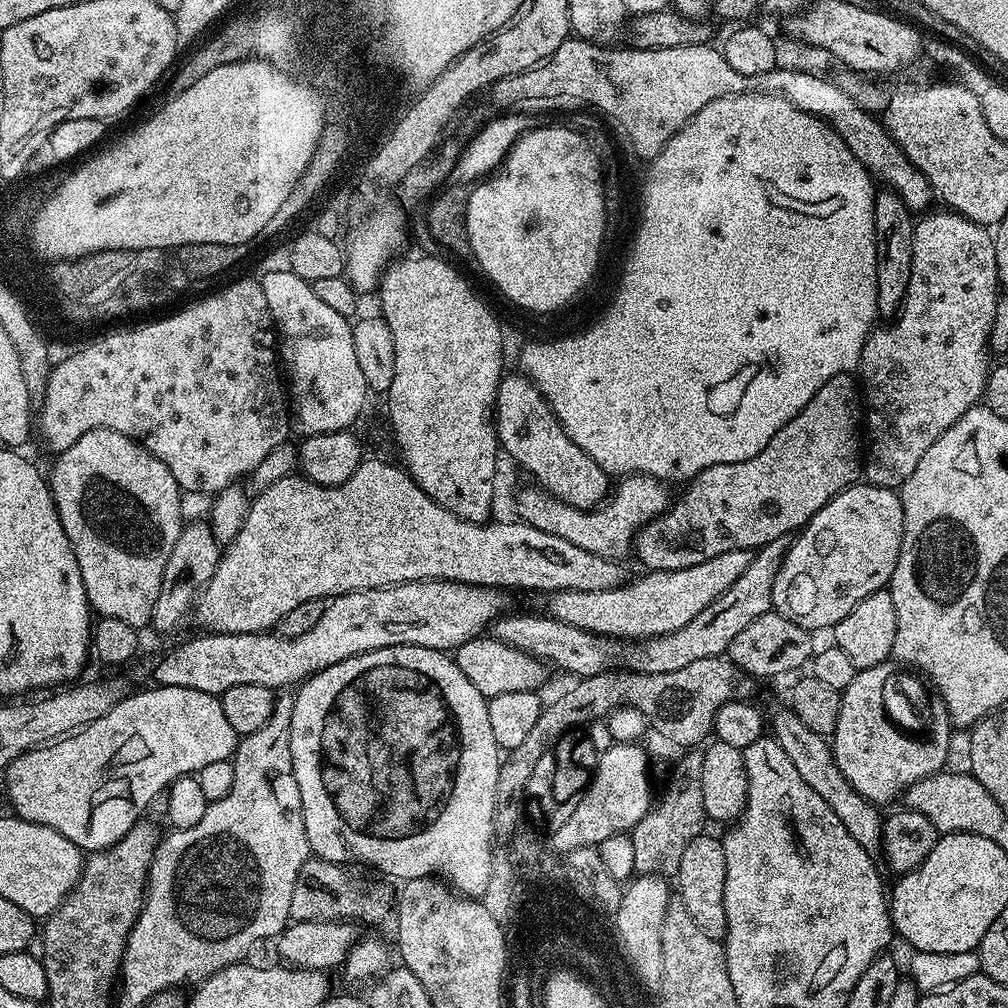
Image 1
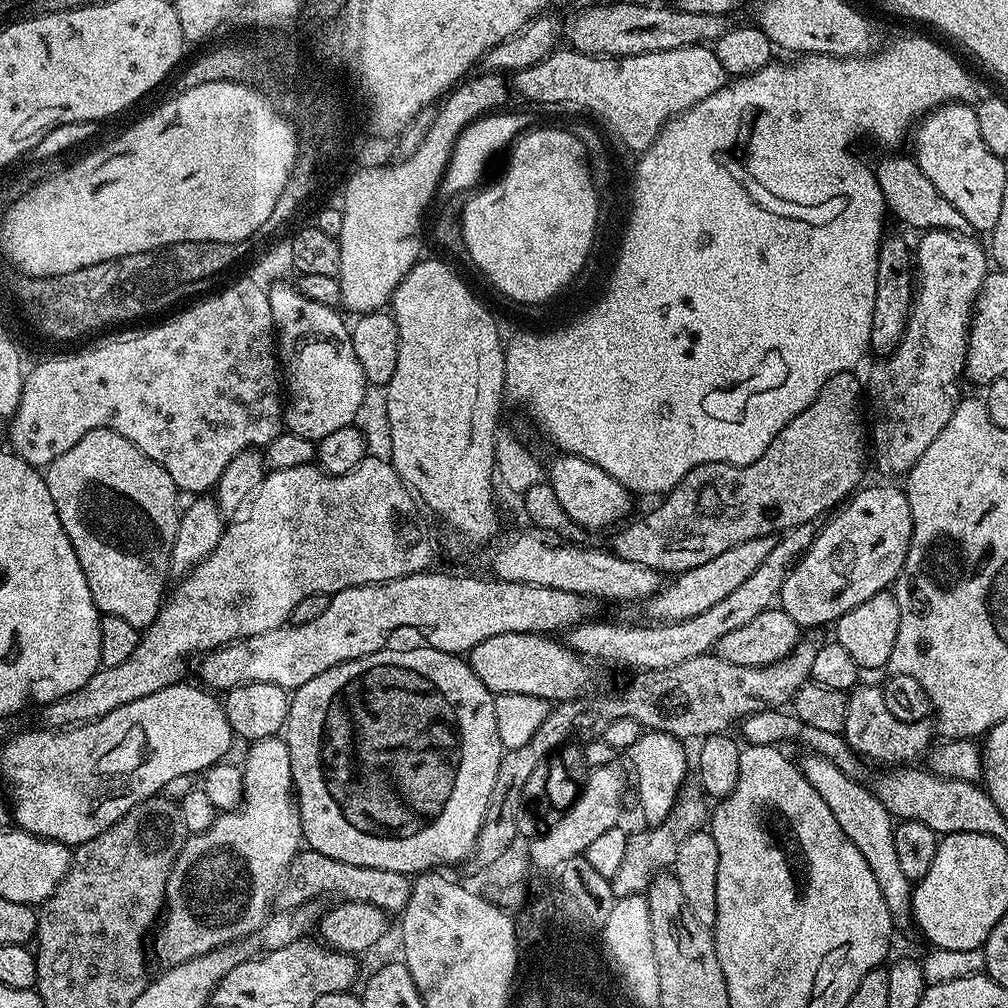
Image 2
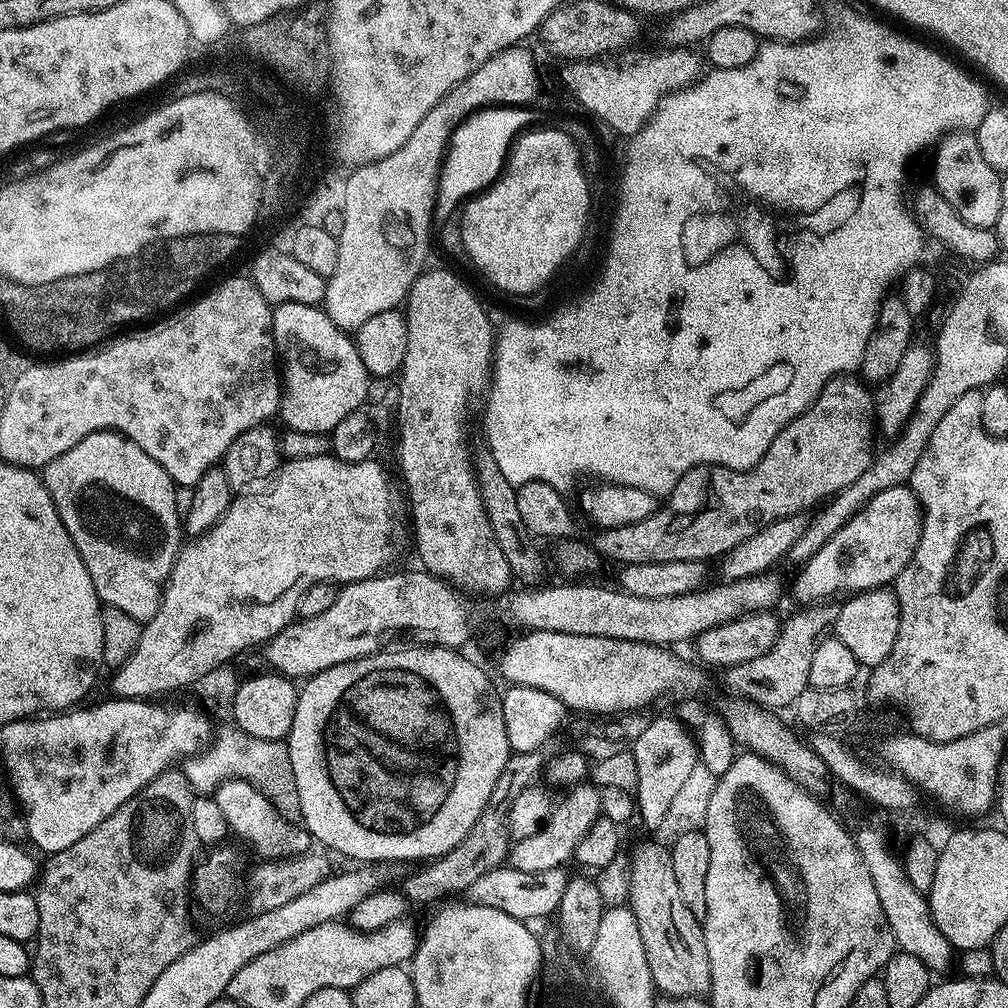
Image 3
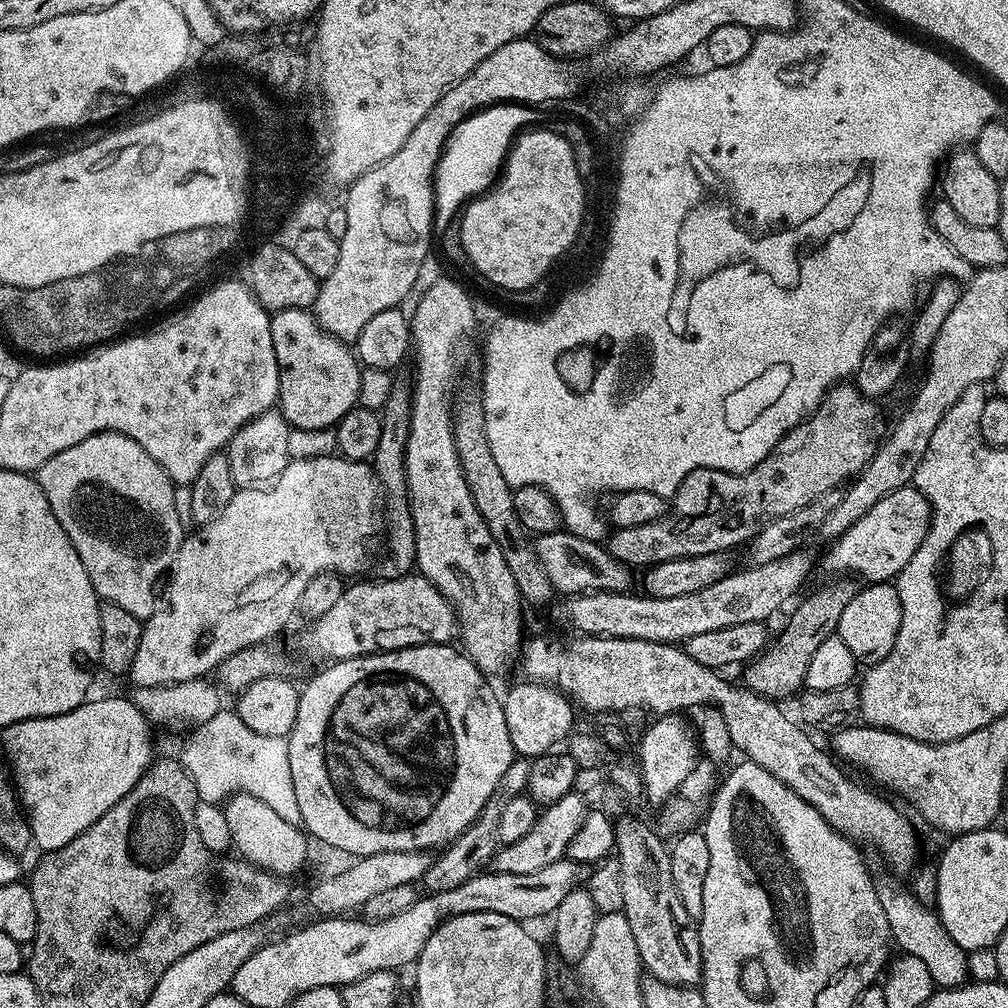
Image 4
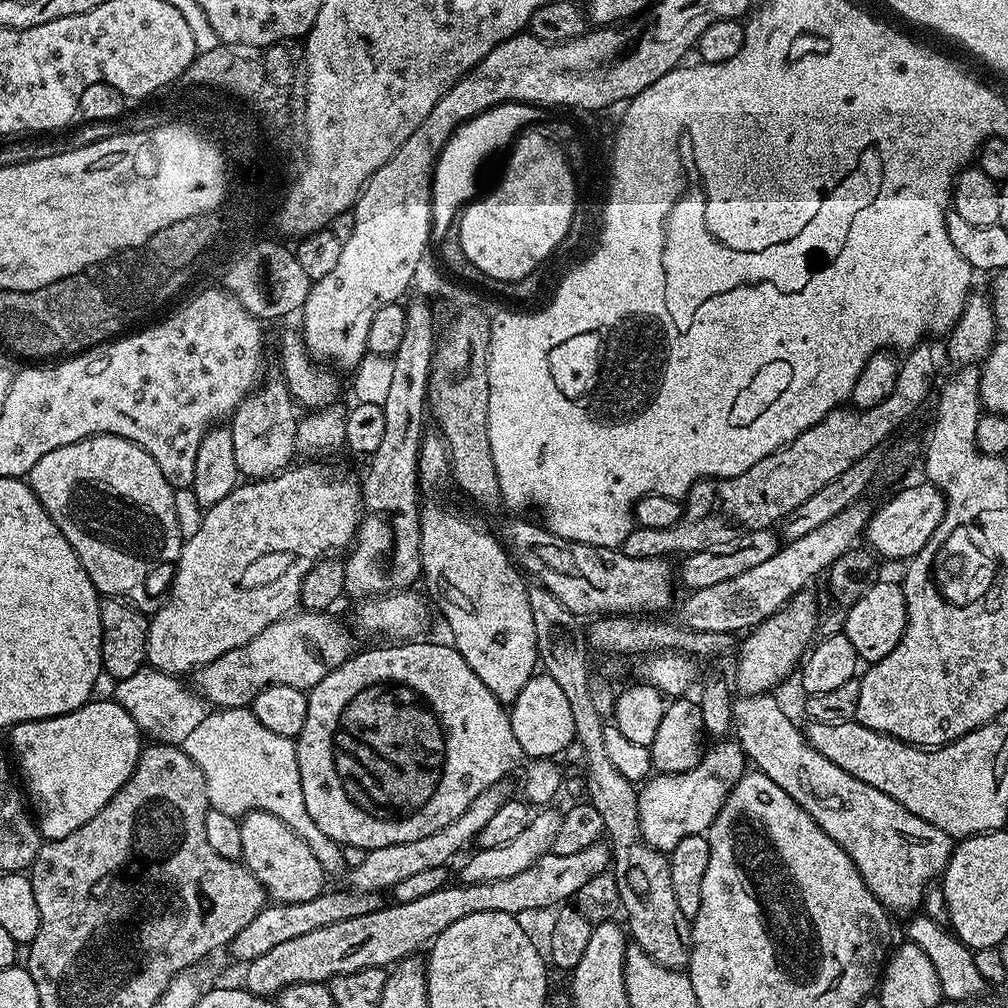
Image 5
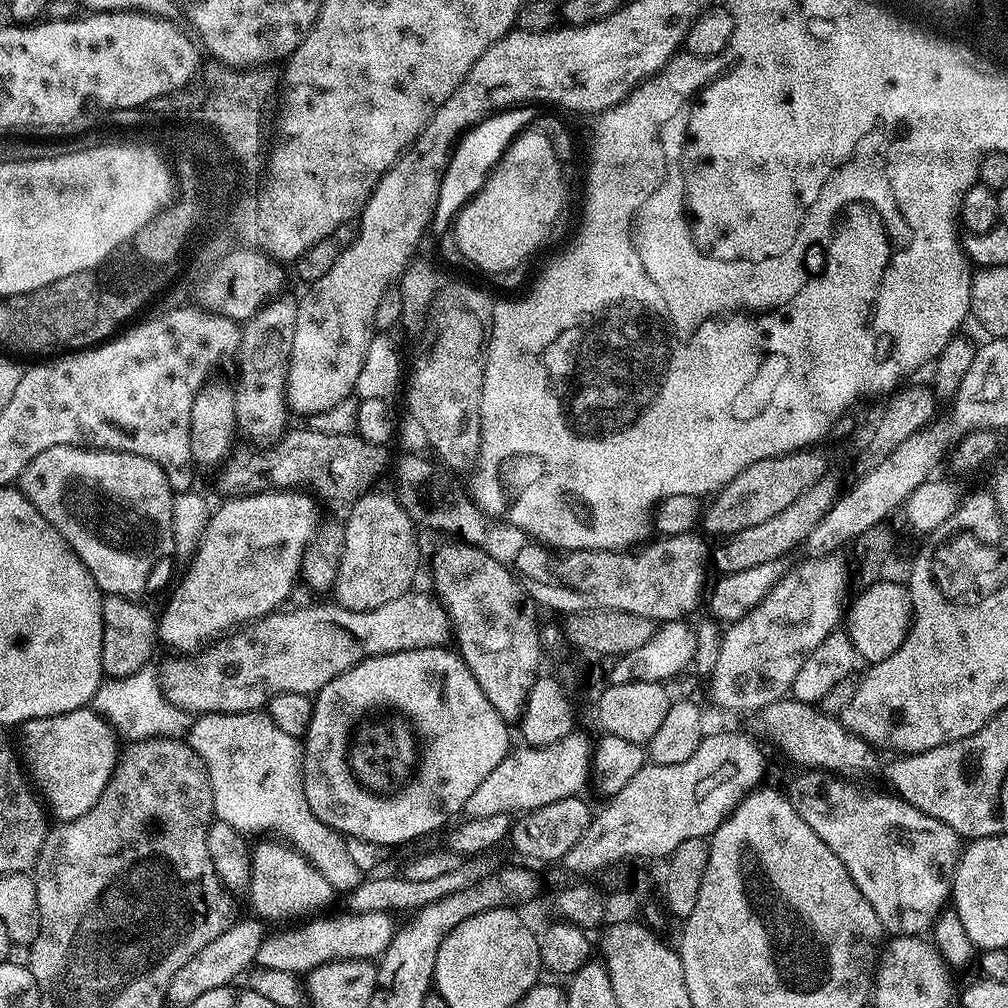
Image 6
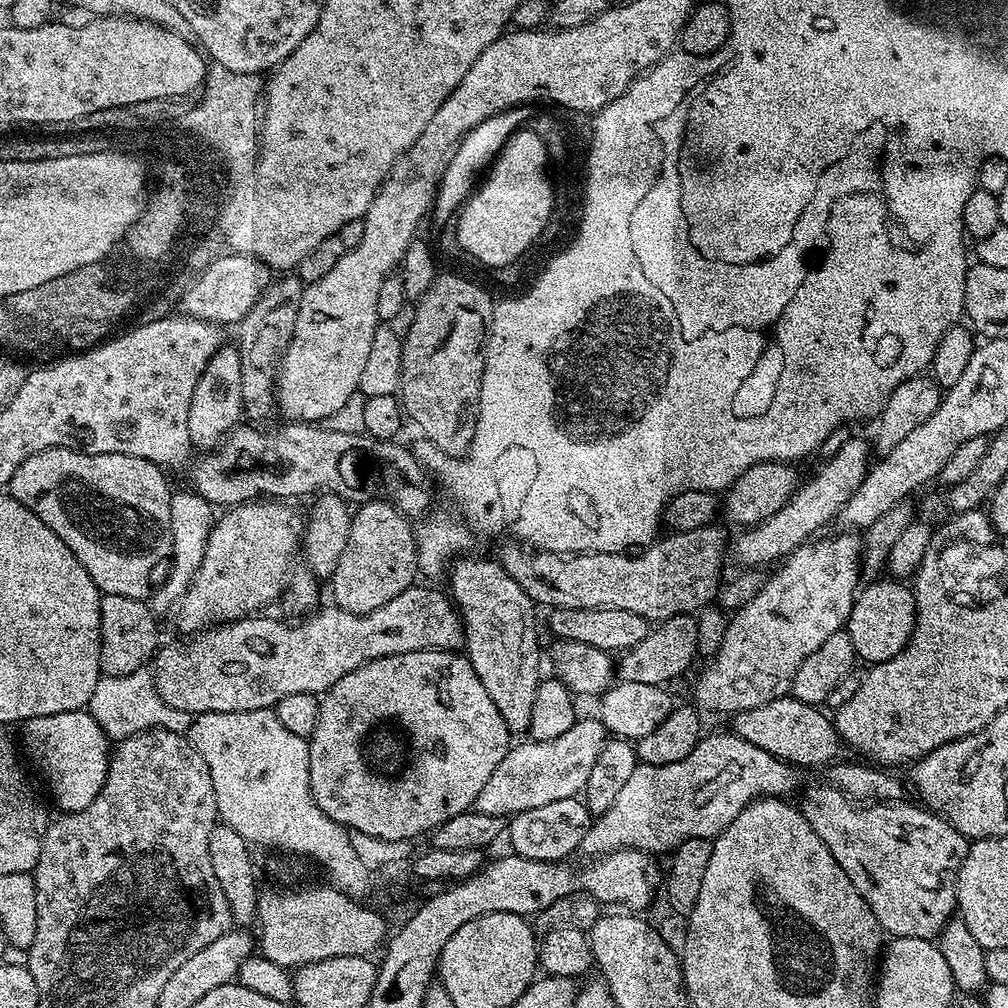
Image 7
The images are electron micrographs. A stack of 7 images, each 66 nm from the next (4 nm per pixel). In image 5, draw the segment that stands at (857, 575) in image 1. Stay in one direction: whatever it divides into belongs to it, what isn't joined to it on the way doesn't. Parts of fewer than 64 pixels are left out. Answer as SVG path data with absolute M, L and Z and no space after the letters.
M927 482L920 485L912 484L901 492L896 492L877 512L873 511L868 517L866 525L867 547L875 552L877 557L888 560L900 559L907 561L909 557L917 556L930 542L930 534L938 530L939 517L944 515L948 501L938 488Z

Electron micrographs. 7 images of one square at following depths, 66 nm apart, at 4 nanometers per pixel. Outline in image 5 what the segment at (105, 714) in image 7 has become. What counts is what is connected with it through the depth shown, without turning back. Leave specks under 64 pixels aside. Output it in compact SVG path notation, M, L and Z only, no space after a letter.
M151 666L140 668L128 679L115 683L115 692L112 693L117 704L134 718L140 730L152 736L151 739L164 744L181 745L207 716L208 708L205 701L190 688L189 690L179 681L179 677L171 673L158 671Z

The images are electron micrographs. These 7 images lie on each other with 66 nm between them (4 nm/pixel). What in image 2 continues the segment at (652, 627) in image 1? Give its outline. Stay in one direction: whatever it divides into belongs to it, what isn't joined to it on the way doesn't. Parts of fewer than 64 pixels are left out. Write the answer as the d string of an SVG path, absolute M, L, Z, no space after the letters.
M763 536L762 538L750 538L750 542L742 542L726 554L718 554L718 558L710 558L710 562L702 562L702 566L694 566L694 570L686 570L679 573L675 578L663 585L660 591L648 597L646 607L656 622L675 622L678 620L689 620L692 616L702 614L702 610L710 610L714 602L722 602L730 590L738 590L758 565L774 550L776 536Z

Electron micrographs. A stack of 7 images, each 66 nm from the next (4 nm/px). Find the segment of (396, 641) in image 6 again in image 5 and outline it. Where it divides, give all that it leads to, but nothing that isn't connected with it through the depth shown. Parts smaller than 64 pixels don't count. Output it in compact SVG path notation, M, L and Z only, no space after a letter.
M300 610L295 614L283 616L278 622L266 626L266 630L262 630L262 634L250 638L250 642L246 642L246 646L226 650L226 654L222 654L222 658L214 658L214 662L195 669L195 691L209 705L222 709L249 707L261 688L271 684L311 690L318 682L322 682L322 678L326 678L326 674L330 674L338 666L345 664L354 654L354 647L352 648L353 629L351 627L348 629L338 617L332 615L336 614Z

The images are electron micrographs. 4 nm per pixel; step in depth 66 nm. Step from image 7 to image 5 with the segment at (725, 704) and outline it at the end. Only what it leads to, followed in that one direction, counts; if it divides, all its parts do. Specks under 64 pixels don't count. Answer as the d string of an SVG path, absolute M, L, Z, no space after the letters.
M812 590L797 592L780 611L756 625L739 641L740 669L736 672L737 693L745 696L762 696L771 693L788 675L797 671L803 661L822 620L822 608L816 605Z

